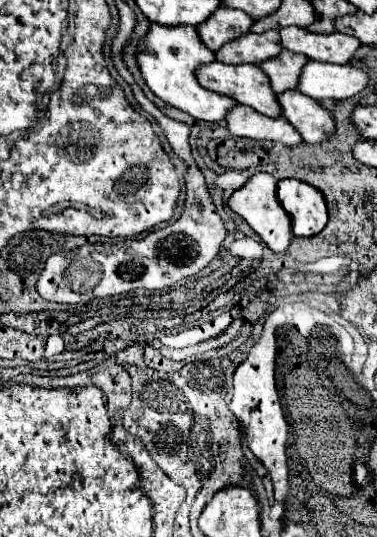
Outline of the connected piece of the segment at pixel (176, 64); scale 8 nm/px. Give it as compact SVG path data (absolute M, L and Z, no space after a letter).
M149 24L147 34L139 40L139 52L137 52L137 64L141 70L141 76L145 84L151 88L151 92L161 98L165 104L175 106L187 114L191 114L195 120L205 122L219 122L225 118L227 110L235 106L235 102L227 96L219 96L211 90L205 90L199 86L195 78L195 70L201 64L213 62L215 54L203 46L199 40L199 34L195 26L159 26Z

